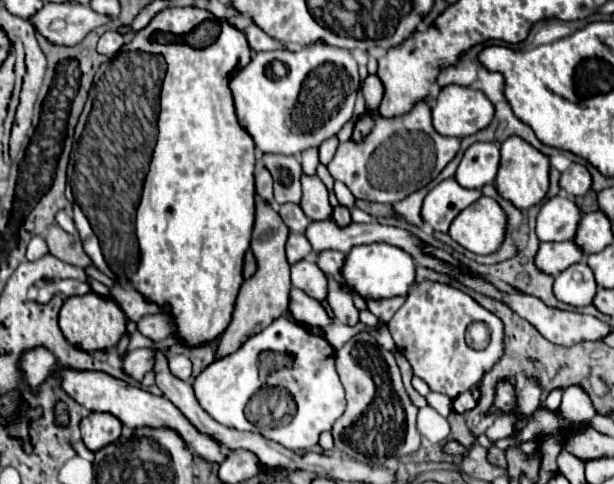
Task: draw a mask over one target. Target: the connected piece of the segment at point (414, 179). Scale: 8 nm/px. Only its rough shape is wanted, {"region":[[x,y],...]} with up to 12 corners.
{"region":[[431,105],[377,119],[327,169],[357,199],[393,205],[429,185],[459,139]]}

